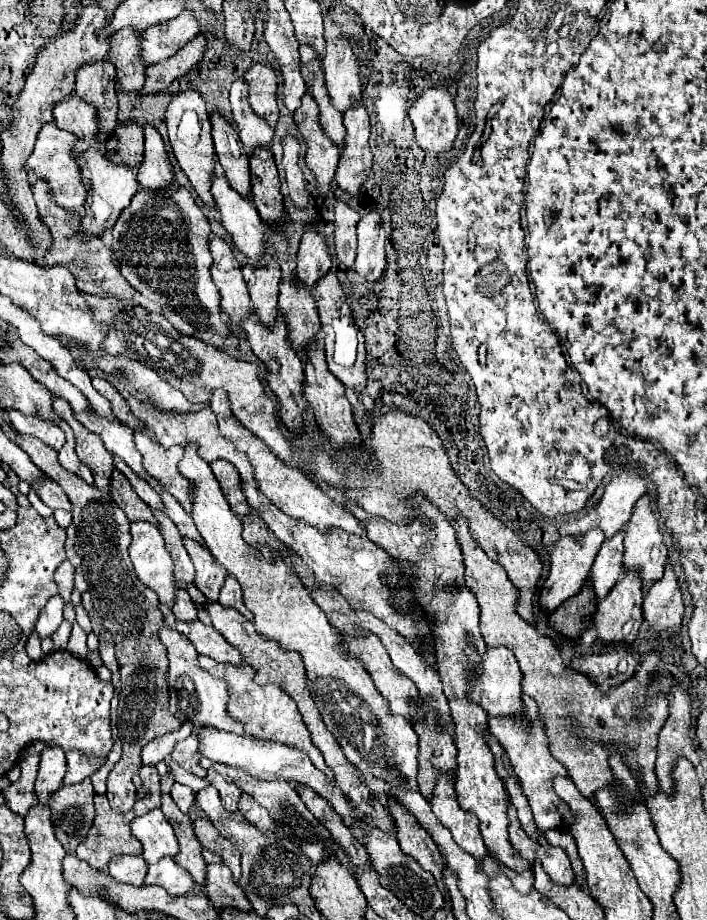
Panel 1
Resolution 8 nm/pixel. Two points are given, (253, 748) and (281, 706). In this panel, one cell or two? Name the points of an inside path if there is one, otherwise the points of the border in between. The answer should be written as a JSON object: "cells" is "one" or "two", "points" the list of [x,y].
{"cells":"two","points":[[245,735],[256,737],[257,739],[278,741],[302,749],[309,754],[313,765],[330,777]]}

